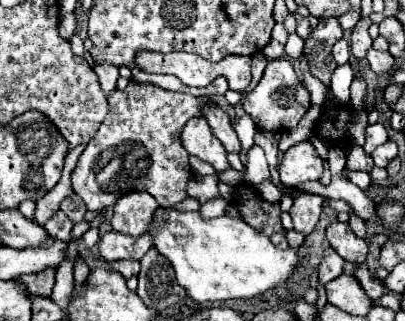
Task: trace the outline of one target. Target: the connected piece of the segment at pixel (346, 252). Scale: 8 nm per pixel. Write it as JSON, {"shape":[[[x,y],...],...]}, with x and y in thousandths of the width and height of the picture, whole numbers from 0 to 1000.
{"shape":[[[825,692],[820,704],[805,710],[805,741],[815,754],[815,766],[859,816],[884,816],[894,822],[909,785],[909,760],[904,748],[884,741],[864,698],[844,698],[844,692]]]}

